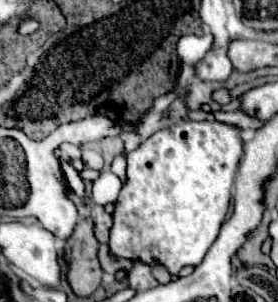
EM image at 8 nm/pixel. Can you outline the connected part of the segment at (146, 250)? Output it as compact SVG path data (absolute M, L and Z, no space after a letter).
M183 120L169 128L161 128L149 138L141 140L139 148L127 152L127 180L123 182L119 198L115 200L113 226L109 230L111 256L137 260L149 266L161 264L175 276L183 266L197 266L219 234L241 156L243 146L239 130L215 120Z

